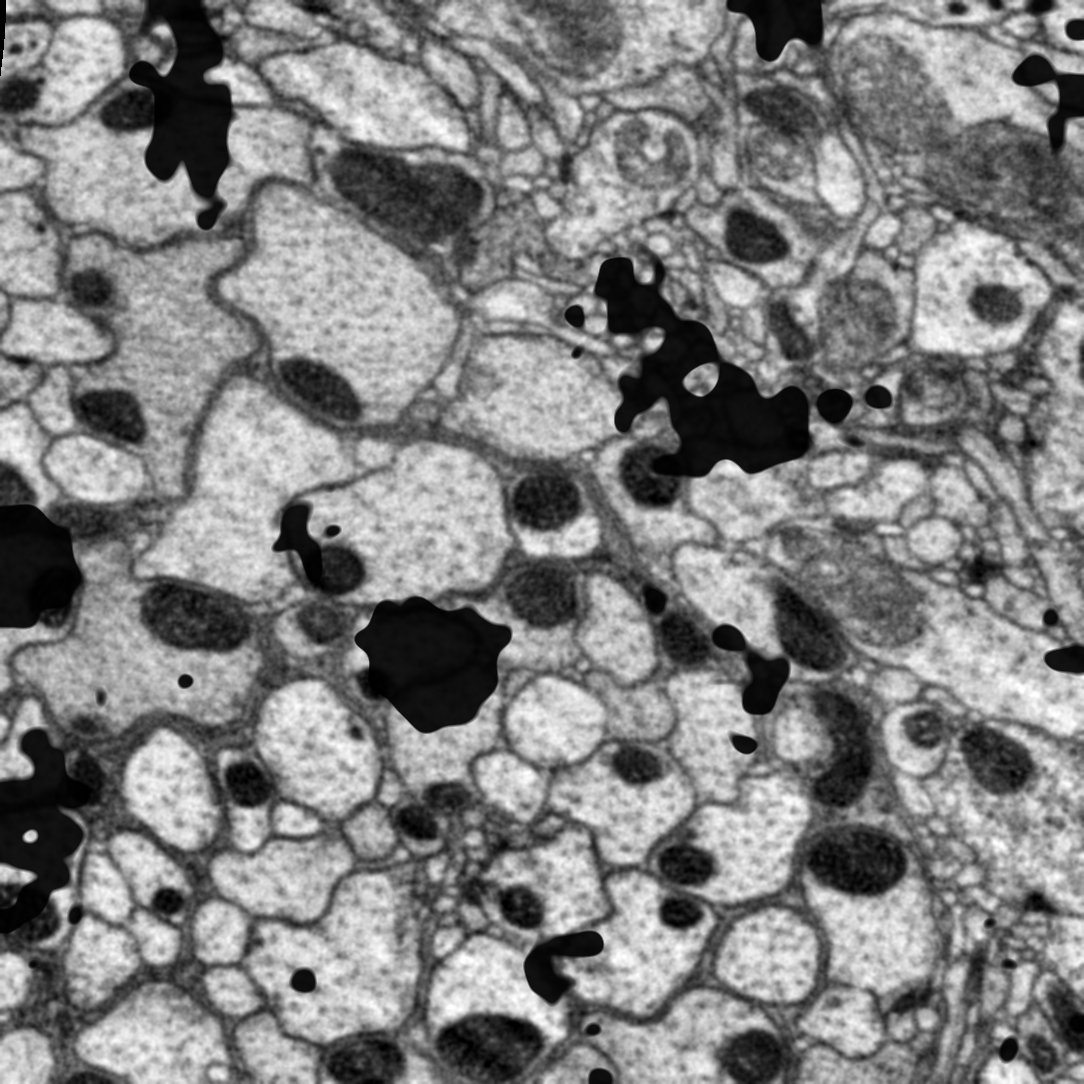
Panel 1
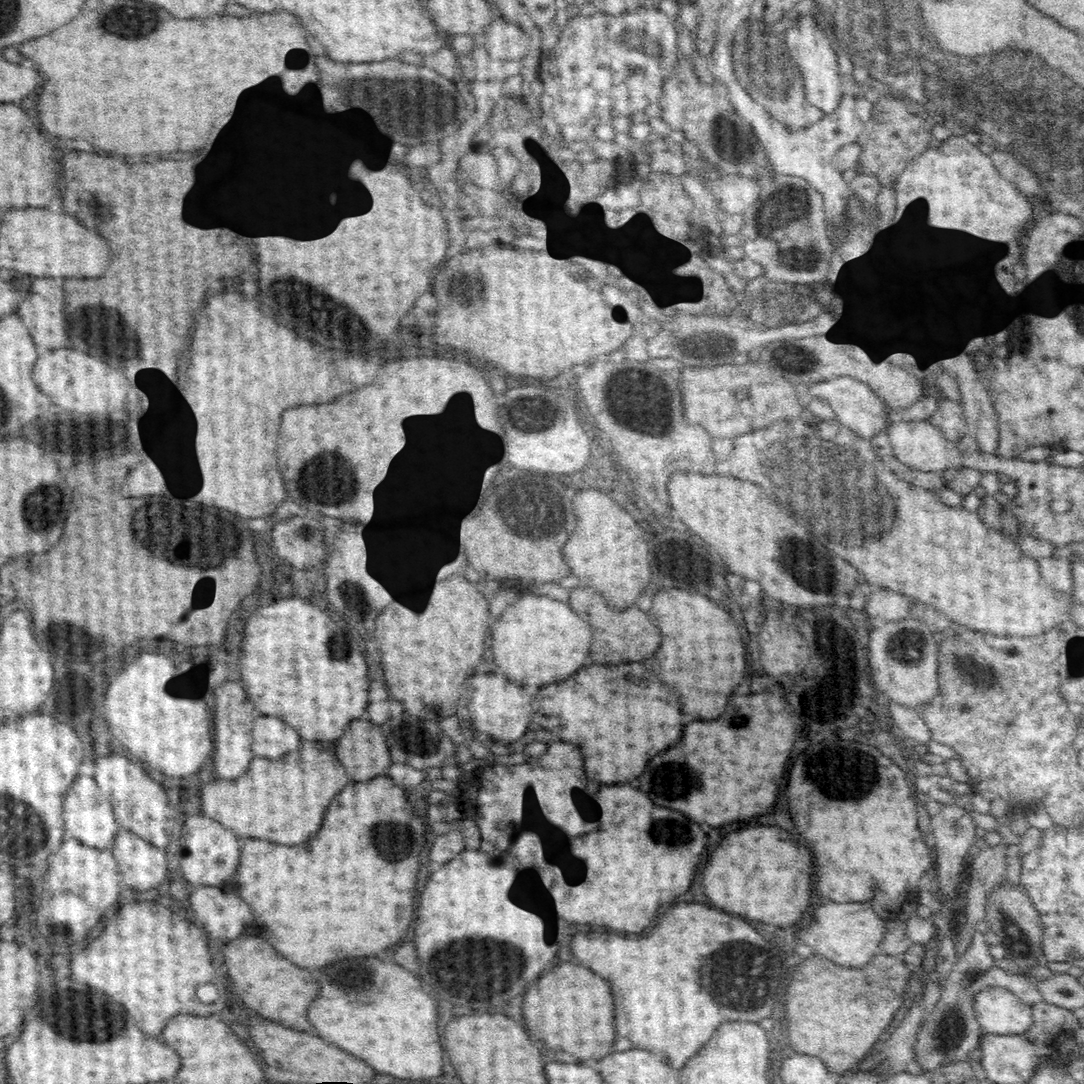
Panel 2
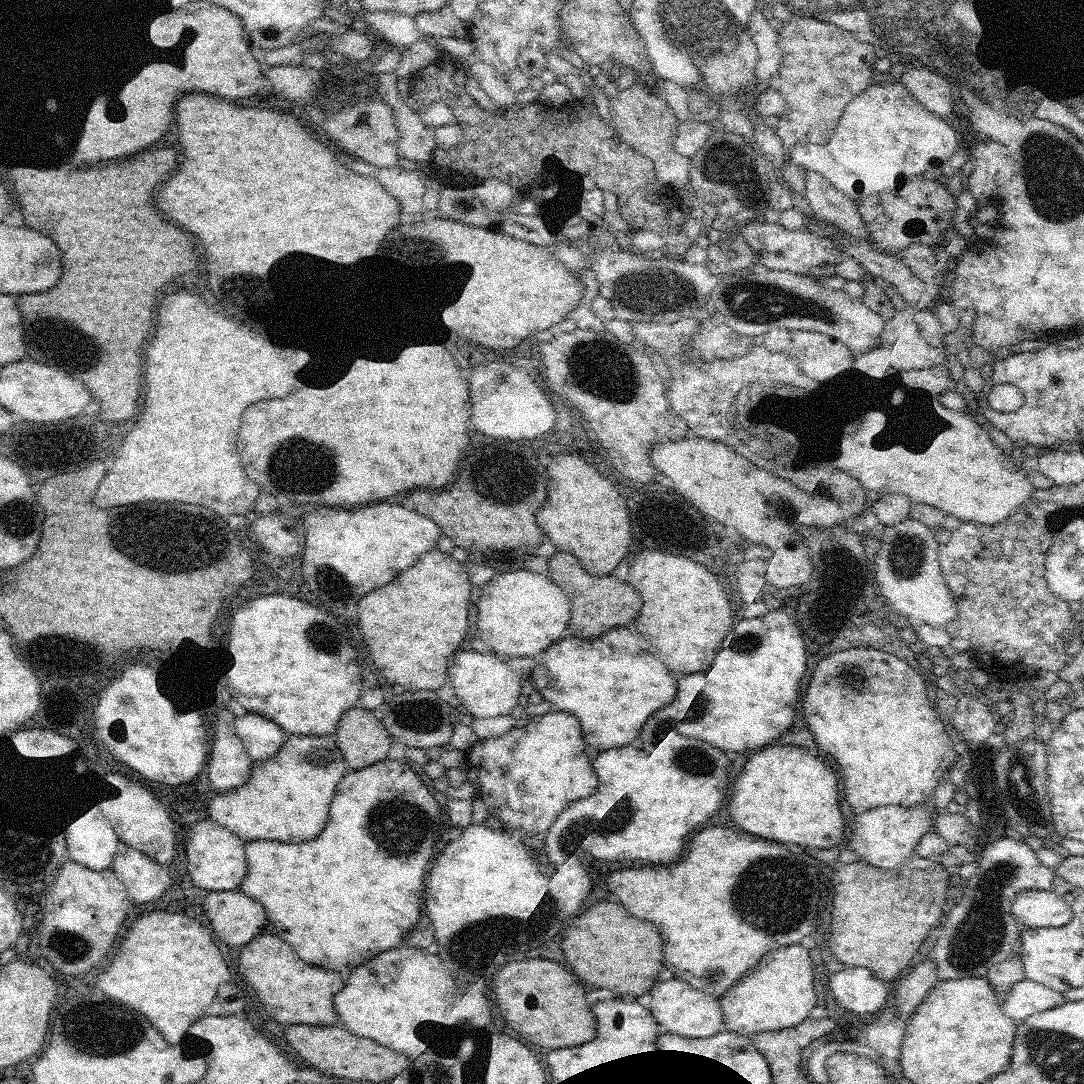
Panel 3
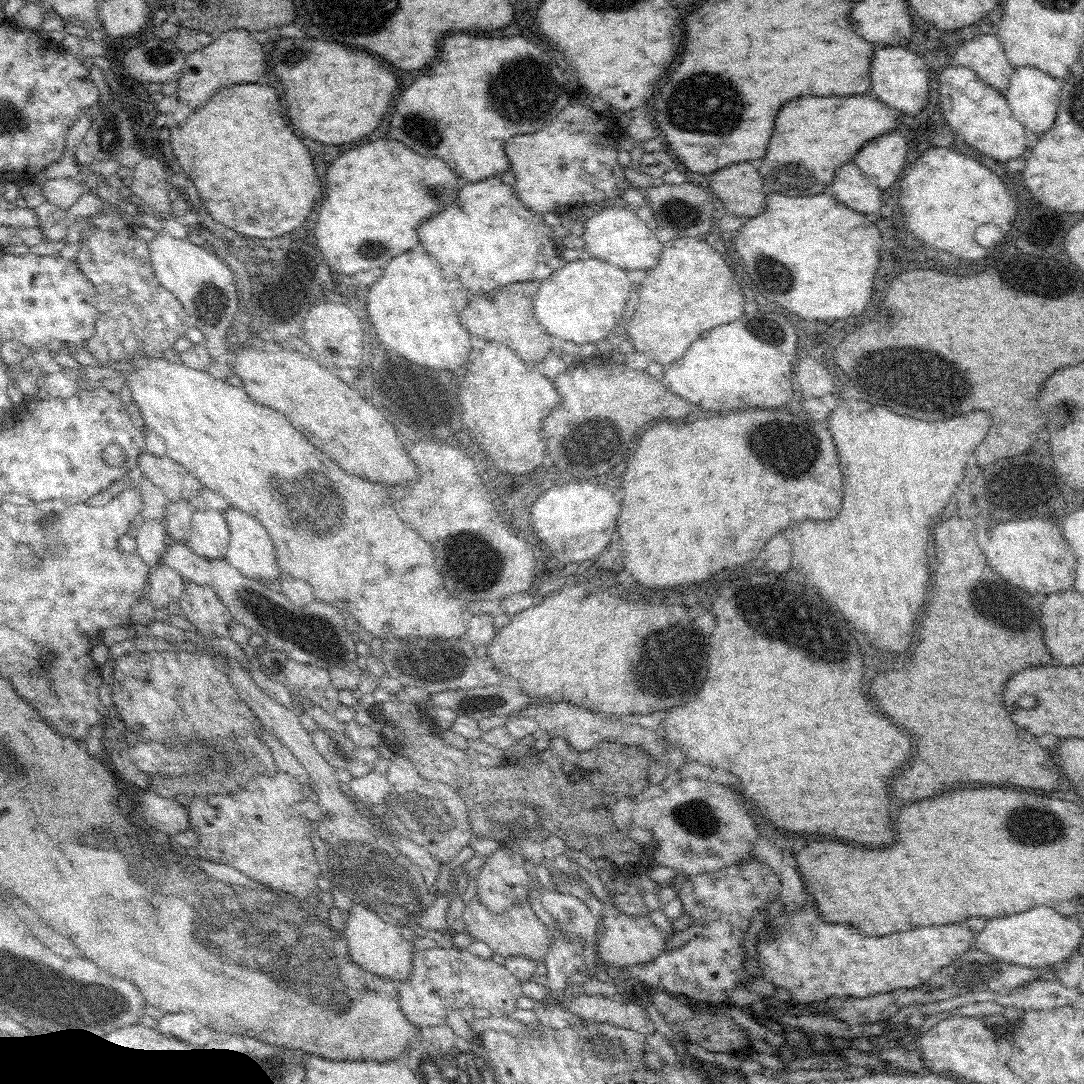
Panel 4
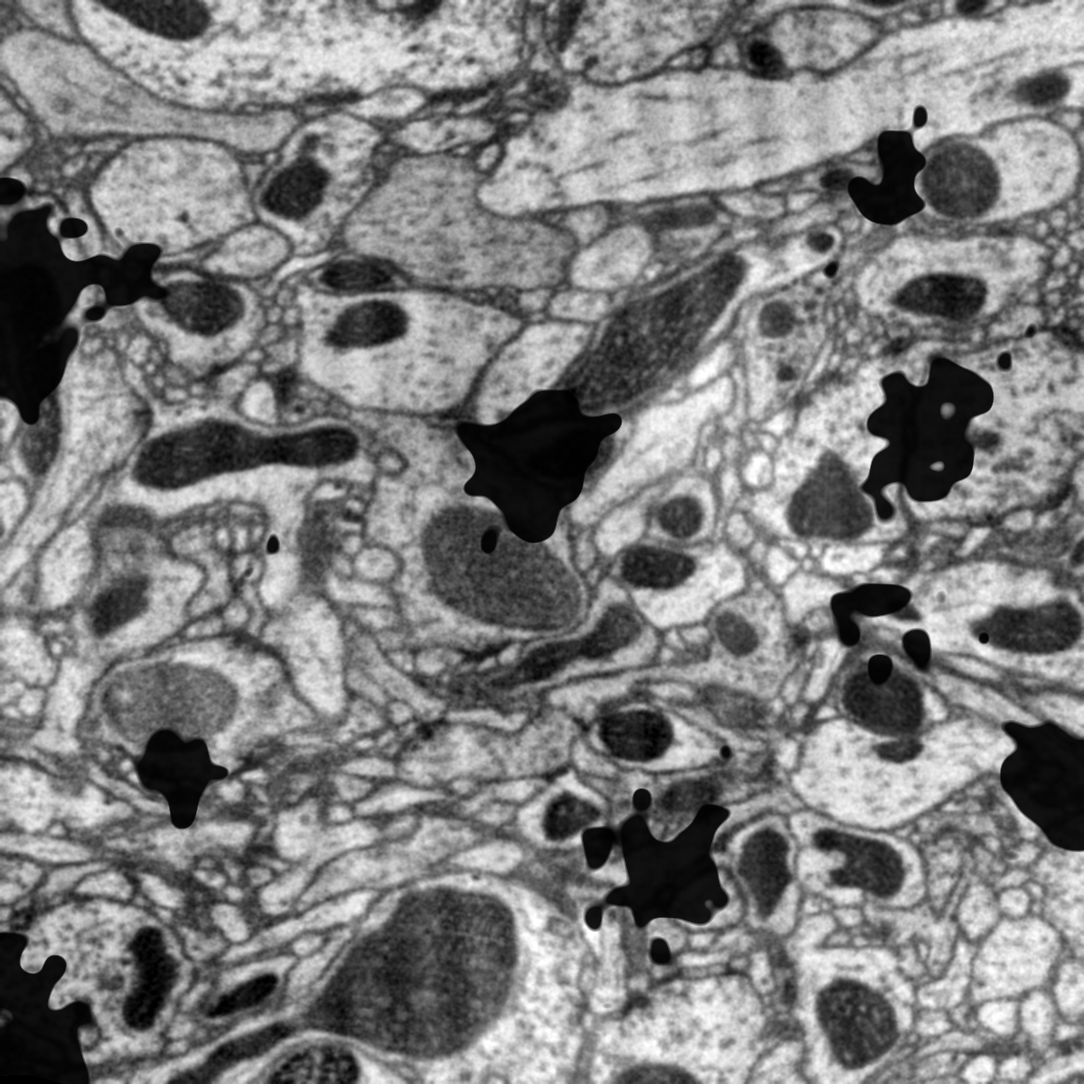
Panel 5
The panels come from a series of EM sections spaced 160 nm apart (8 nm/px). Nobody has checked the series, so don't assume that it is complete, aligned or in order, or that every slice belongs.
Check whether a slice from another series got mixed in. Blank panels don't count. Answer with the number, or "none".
5

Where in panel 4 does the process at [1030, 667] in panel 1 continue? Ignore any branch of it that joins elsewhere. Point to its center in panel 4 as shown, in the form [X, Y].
[343, 537]

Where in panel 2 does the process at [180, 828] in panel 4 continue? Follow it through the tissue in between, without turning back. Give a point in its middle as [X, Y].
[1016, 171]

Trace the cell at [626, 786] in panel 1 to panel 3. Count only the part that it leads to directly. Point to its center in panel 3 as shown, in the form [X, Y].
[612, 684]

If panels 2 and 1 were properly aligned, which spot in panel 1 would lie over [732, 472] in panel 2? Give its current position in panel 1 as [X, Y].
[749, 558]

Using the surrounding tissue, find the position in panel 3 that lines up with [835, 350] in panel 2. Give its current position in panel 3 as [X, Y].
[785, 291]

